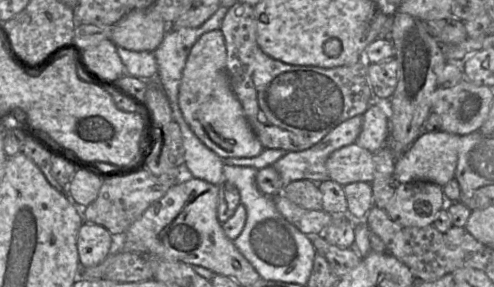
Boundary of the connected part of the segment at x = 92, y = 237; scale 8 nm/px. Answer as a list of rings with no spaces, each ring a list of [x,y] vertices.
[[[84,222],[77,235],[77,250],[81,268],[103,262],[114,249],[114,236],[101,225]]]

